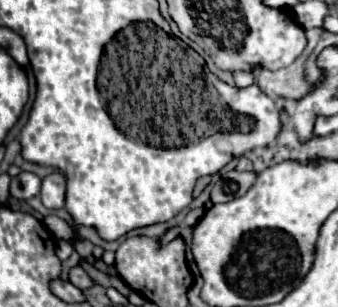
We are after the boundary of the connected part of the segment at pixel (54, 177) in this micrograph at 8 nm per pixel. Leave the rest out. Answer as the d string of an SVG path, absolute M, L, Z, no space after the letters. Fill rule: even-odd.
M52 172L42 180L42 204L46 208L58 210L64 206L64 192L66 192L66 178L60 172Z

